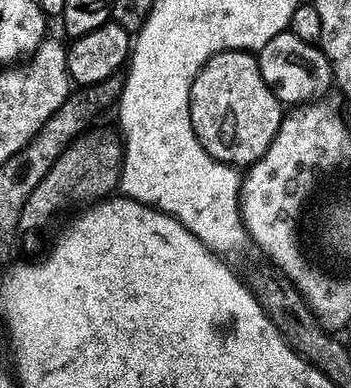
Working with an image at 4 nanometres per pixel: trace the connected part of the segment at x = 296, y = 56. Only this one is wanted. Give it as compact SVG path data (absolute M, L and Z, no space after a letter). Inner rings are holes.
M288 29L283 34L273 37L269 45L265 45L262 51L258 52L257 58L261 77L265 77L265 85L269 85L271 92L279 98L284 105L302 105L318 100L322 91L332 90L335 74L331 68L331 62L327 60L327 54L318 46L306 43L299 35L294 35L294 30Z

